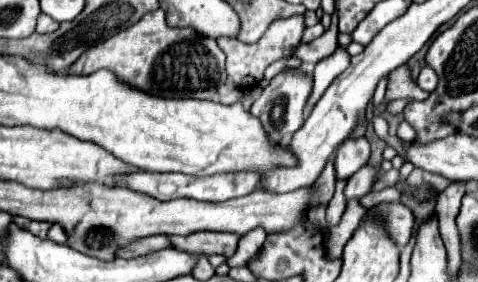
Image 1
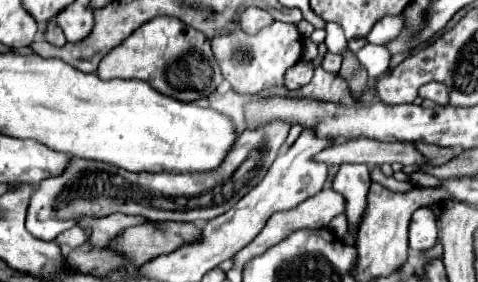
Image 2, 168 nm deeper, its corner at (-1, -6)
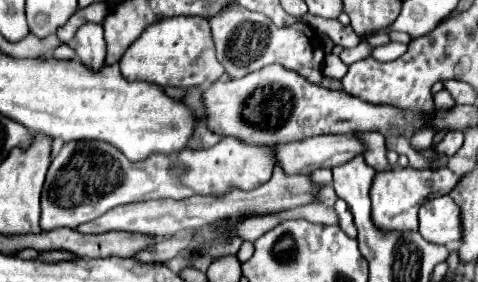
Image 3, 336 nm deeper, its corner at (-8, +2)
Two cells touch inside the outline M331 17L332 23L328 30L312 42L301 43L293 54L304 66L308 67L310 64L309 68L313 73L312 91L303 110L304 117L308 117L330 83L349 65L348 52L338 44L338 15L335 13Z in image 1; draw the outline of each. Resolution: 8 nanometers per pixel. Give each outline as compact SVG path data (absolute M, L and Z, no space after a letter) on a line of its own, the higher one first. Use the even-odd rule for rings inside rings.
M337 13L332 16L332 23L330 28L323 32L321 36L312 40L309 43L301 43L298 47L296 47L294 57L298 57L304 66L309 68L315 67L315 64L318 64L320 60L324 60L324 58L328 58L328 56L334 54L336 49L339 47L338 44L338 15Z
M339 45L334 54L324 58L324 60L320 60L318 64L315 64L315 67L311 68L313 86L303 110L304 117L308 117L314 106L318 103L318 100L324 95L325 90L330 86L330 83L332 83L336 76L342 74L348 68L348 65L349 54L345 47Z

